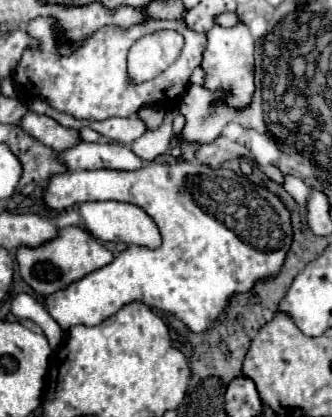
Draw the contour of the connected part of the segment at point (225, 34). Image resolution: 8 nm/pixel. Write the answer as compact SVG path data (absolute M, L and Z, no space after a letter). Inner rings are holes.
M215 24L207 32L207 50L203 54L201 68L205 70L205 88L225 88L229 90L229 104L235 108L247 106L253 96L253 36L249 34L249 28L245 24L237 24L231 28L223 28Z

